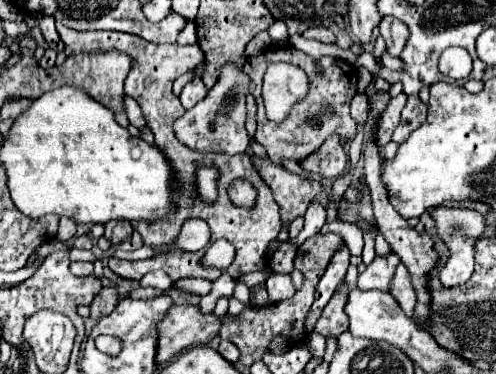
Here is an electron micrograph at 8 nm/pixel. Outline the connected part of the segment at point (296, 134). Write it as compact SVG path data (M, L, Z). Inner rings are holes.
M282 45L282 47L272 47L272 49L264 51L260 59L250 59L248 63L244 63L244 71L250 77L262 77L264 67L268 67L272 61L288 61L288 57L296 59L294 65L302 67L304 73L310 77L310 91L306 93L306 97L302 101L298 101L292 107L288 117L282 123L272 123L264 113L262 97L258 95L258 91L254 93L256 101L258 101L258 113L256 113L258 131L256 131L254 139L266 149L268 159L272 159L276 163L280 163L282 157L292 159L292 161L300 161L300 157L308 157L308 153L316 151L326 141L326 137L330 137L332 133L338 133L340 137L346 137L346 139L352 139L352 135L356 133L356 121L350 117L350 101L356 95L356 81L358 81L358 71L354 65L334 59L334 57L322 57L320 67L324 71L322 71L322 75L318 75L314 61L306 53L298 51L296 47ZM252 61L258 61L256 65L258 67L262 65L262 69L254 69ZM326 107L330 107L330 109L326 109Z

